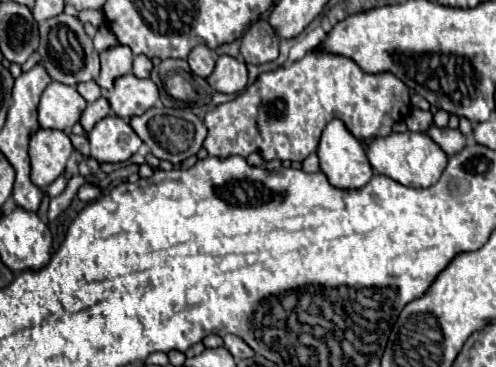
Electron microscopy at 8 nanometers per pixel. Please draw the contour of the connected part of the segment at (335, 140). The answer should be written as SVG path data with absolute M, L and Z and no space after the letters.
M334 119L326 125L326 129L320 137L318 157L320 157L320 171L328 177L328 183L336 189L360 189L370 181L370 177L374 173L368 163L368 157L364 153L364 147L360 145L358 139L354 139L350 135L350 131L338 119Z

